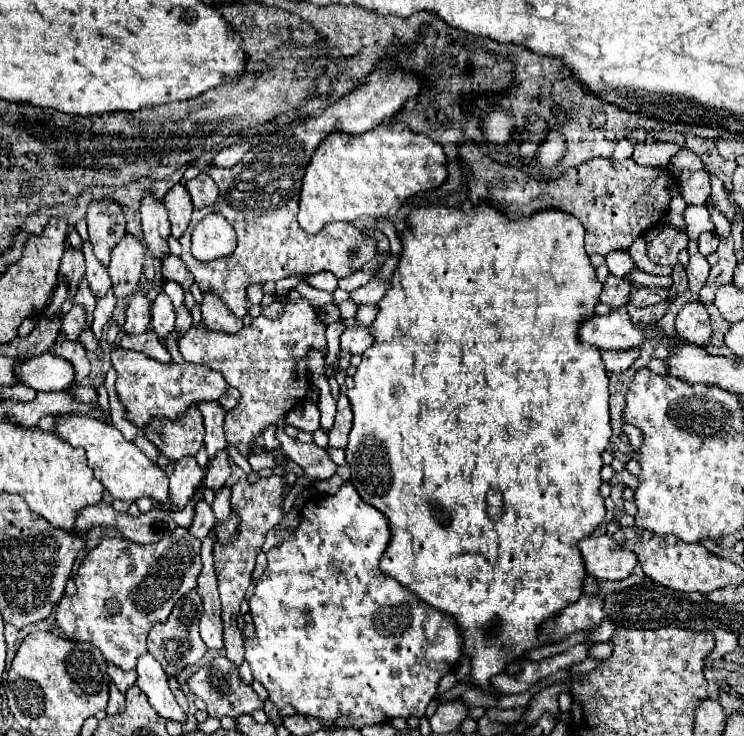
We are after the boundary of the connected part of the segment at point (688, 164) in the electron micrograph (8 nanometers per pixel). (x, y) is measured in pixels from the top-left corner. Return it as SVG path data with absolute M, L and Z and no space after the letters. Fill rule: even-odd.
M688 148L678 150L678 152L670 158L670 164L676 166L678 170L702 170L702 168L704 168L702 160L700 160L696 154L692 154Z

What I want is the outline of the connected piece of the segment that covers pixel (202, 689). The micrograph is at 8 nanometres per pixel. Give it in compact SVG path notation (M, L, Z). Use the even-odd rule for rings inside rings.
M218 656L214 658L214 664L210 666L202 666L190 680L188 680L188 686L192 688L192 692L202 698L206 702L206 710L212 718L222 718L222 716L230 716L230 718L238 718L242 714L252 714L254 710L262 708L262 702L258 698L258 694L246 686L242 680L240 680L240 674L238 674L238 668L228 662L228 658L224 656Z

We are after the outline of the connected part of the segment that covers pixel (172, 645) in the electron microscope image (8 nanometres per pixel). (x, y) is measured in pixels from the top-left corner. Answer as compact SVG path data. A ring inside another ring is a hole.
M192 590L190 594L186 594L184 598L180 598L180 602L174 606L172 614L168 616L168 620L164 624L156 624L148 636L148 652L160 662L162 670L166 672L168 678L178 678L178 674L190 666L196 664L204 652L206 646L198 634L198 618L202 614L202 600L198 596L196 590Z

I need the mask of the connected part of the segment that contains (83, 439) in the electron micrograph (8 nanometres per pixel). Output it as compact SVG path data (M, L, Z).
M58 414L54 434L66 440L74 448L84 448L88 466L92 468L94 476L104 484L104 488L110 492L112 498L136 502L138 498L148 496L154 502L170 502L168 500L168 476L164 474L164 470L154 466L110 422L96 420L84 414Z

